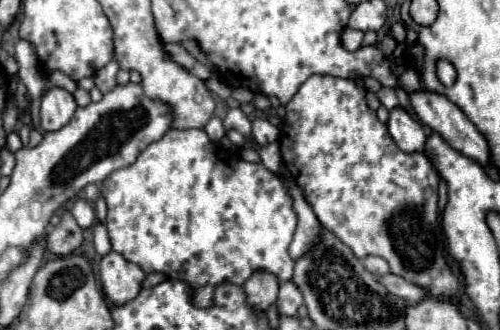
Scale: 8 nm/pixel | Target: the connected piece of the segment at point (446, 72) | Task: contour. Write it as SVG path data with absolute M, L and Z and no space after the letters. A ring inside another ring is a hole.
M440 59L438 61L438 67L436 67L436 73L438 73L438 79L444 83L444 85L452 85L456 81L456 69L450 61L444 61Z

